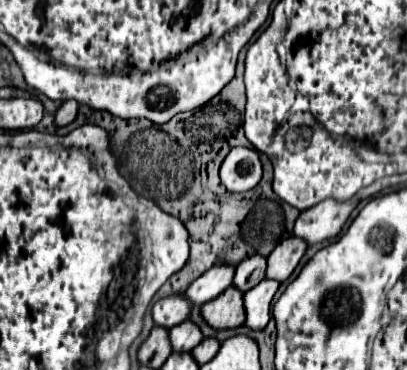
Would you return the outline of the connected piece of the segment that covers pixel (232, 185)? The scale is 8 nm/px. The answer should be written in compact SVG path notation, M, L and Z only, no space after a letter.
M236 146L220 166L220 180L228 192L252 190L262 178L262 164L256 150Z

